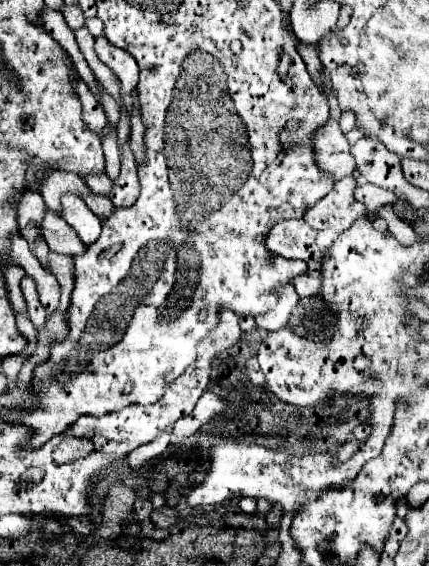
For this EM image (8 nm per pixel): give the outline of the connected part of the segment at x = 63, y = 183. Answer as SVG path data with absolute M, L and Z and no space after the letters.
M50 171L40 183L40 195L44 197L46 207L58 216L62 214L61 197L64 193L82 193L86 189L86 183L70 171Z

